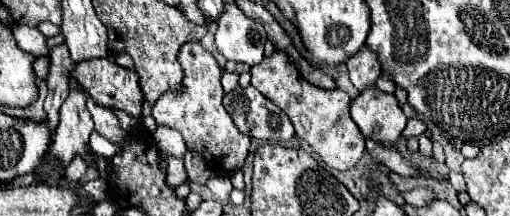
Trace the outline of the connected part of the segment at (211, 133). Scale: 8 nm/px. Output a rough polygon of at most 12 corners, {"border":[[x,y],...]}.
{"border":[[200,42],[182,46],[180,94],[152,106],[210,170],[242,168],[250,138],[222,106],[222,70]]}

